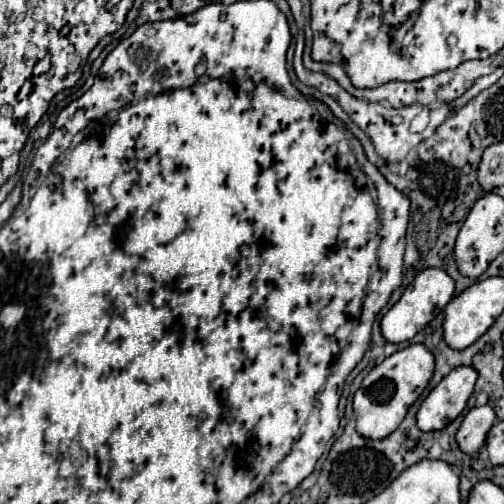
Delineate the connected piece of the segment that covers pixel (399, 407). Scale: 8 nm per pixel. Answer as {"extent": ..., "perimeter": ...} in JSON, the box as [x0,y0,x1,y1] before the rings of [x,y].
{"extent":[353,344,435,440],"perimeter":[[[411,344],[393,356],[385,358],[379,366],[375,366],[363,380],[361,390],[357,390],[353,400],[355,410],[355,422],[357,432],[363,438],[381,440],[387,438],[397,426],[403,422],[409,406],[421,396],[421,392],[427,388],[431,376],[435,370],[433,354],[423,344]]]}

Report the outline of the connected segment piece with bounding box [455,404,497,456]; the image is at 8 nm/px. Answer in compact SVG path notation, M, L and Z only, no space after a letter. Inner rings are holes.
M489 404L467 412L467 416L463 418L463 424L455 436L459 448L469 456L477 454L483 448L487 432L495 424L495 418L497 418L495 410Z

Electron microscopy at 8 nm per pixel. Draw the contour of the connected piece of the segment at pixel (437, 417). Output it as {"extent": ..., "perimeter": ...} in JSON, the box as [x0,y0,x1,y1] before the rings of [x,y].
{"extent":[417,366,477,432],"perimeter":[[[459,366],[451,370],[421,404],[417,412],[417,426],[423,432],[443,430],[465,410],[475,382],[477,370],[473,370],[473,366]]]}

